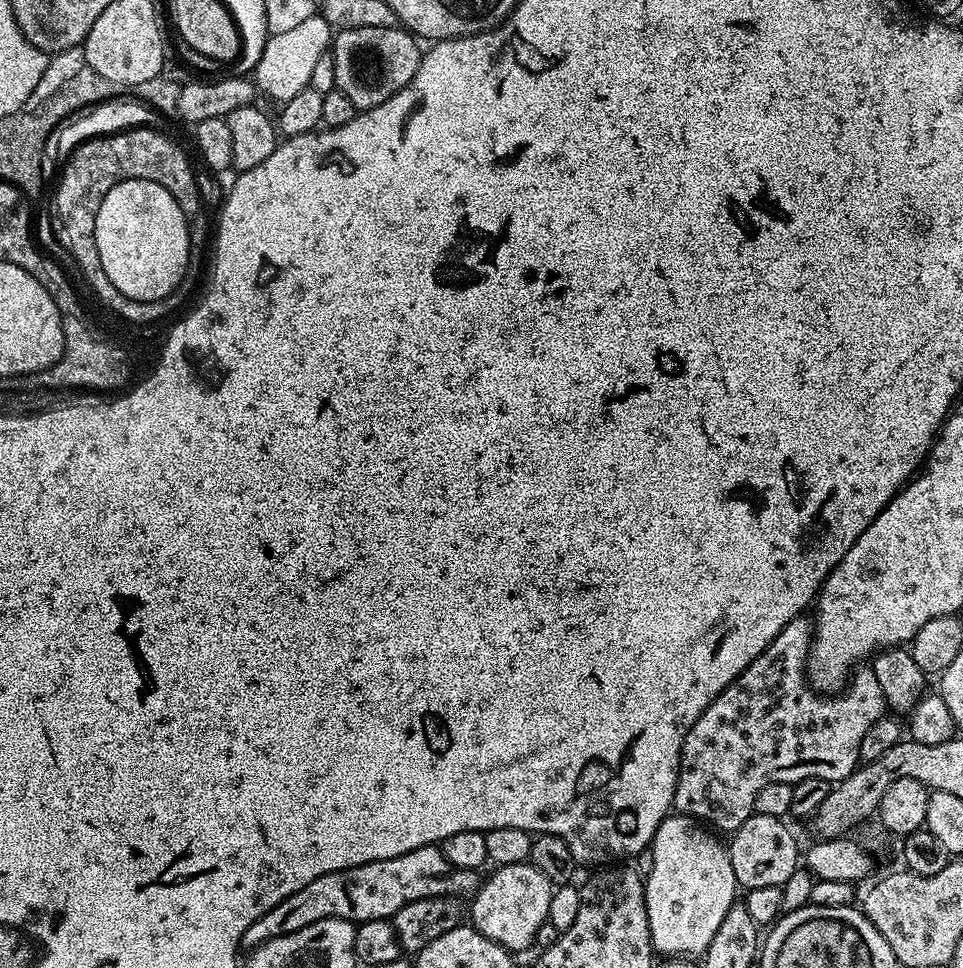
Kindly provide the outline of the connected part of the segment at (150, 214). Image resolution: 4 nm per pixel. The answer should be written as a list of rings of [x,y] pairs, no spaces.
[[[123,180],[118,182],[102,198],[102,206],[98,210],[98,218],[94,226],[94,239],[98,246],[98,258],[102,262],[102,270],[106,270],[106,278],[114,282],[114,286],[126,298],[135,300],[167,301],[168,295],[180,284],[184,271],[188,268],[188,220],[183,208],[174,202],[174,194],[153,180]]]

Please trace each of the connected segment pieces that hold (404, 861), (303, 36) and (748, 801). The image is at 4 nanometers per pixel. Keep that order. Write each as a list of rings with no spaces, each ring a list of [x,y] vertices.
[[[439,847],[410,850],[410,854],[402,854],[398,858],[375,860],[314,878],[310,886],[302,886],[302,890],[290,894],[290,898],[278,902],[274,910],[262,914],[262,918],[258,918],[258,922],[254,922],[250,930],[246,930],[242,944],[245,949],[251,950],[270,938],[285,936],[294,930],[302,930],[302,926],[310,926],[314,922],[322,922],[335,916],[340,920],[353,922],[387,920],[410,902],[418,902],[431,896],[464,898],[464,895],[467,897],[475,893],[481,883],[481,877],[477,873],[452,869]]]
[[[322,14],[306,18],[306,22],[300,23],[295,30],[289,30],[287,34],[269,36],[254,71],[257,89],[278,102],[288,101],[296,94],[301,94],[304,88],[311,85],[314,66],[318,58],[322,58],[322,54],[330,51],[333,39],[334,29]]]
[[[804,614],[794,617],[776,635],[774,642],[770,642],[770,646],[766,646],[766,650],[762,650],[762,654],[758,654],[726,690],[719,692],[706,710],[702,710],[694,726],[690,726],[682,742],[680,769],[672,798],[672,807],[679,815],[690,816],[697,822],[731,834],[746,822],[746,818],[754,815],[754,798],[758,790],[770,786],[770,782],[793,785],[802,782],[802,778],[839,782],[861,763],[860,747],[866,730],[886,715],[882,685],[874,678],[871,667],[860,666],[839,692],[817,692],[808,683],[806,671],[814,627],[813,621],[806,617]]]

